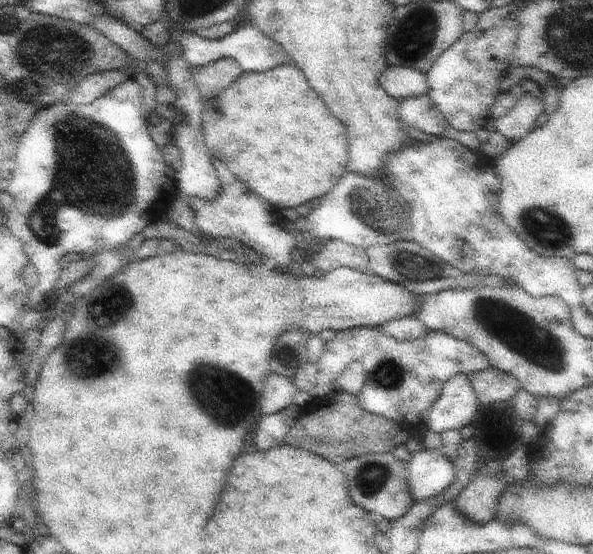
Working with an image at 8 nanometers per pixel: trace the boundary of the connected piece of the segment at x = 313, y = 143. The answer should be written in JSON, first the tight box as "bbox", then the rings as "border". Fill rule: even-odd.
{"bbox":[203,64,348,208],"border":[[[294,64],[267,71],[244,71],[222,94],[205,99],[203,108],[205,145],[212,157],[221,160],[252,191],[270,201],[272,207],[296,208],[328,194],[344,174],[348,160],[346,126],[326,108],[318,92]]]}

